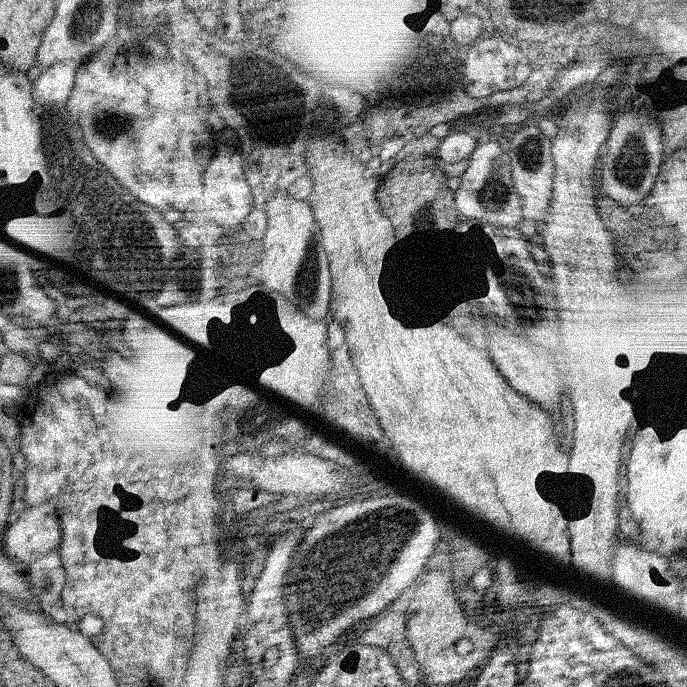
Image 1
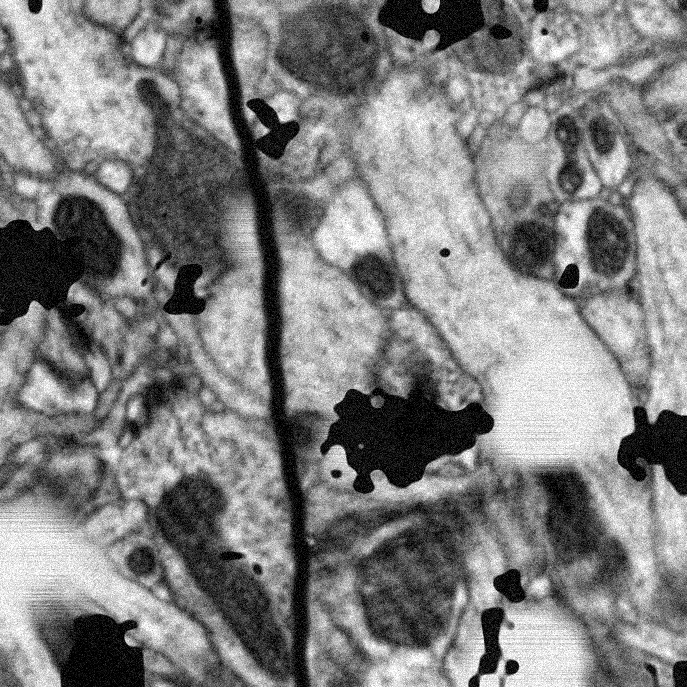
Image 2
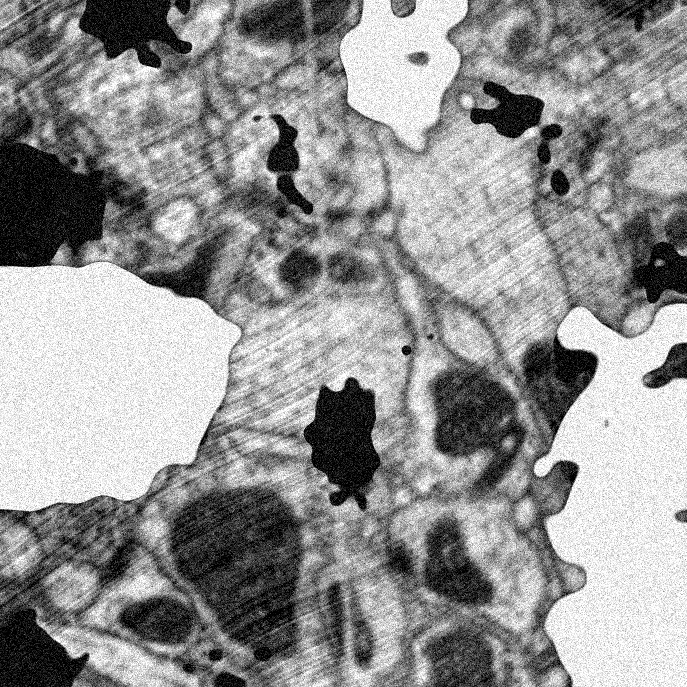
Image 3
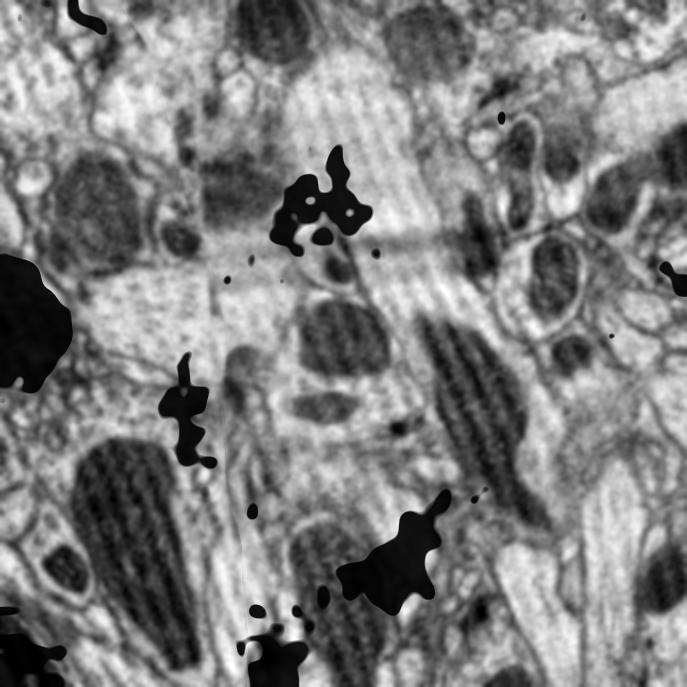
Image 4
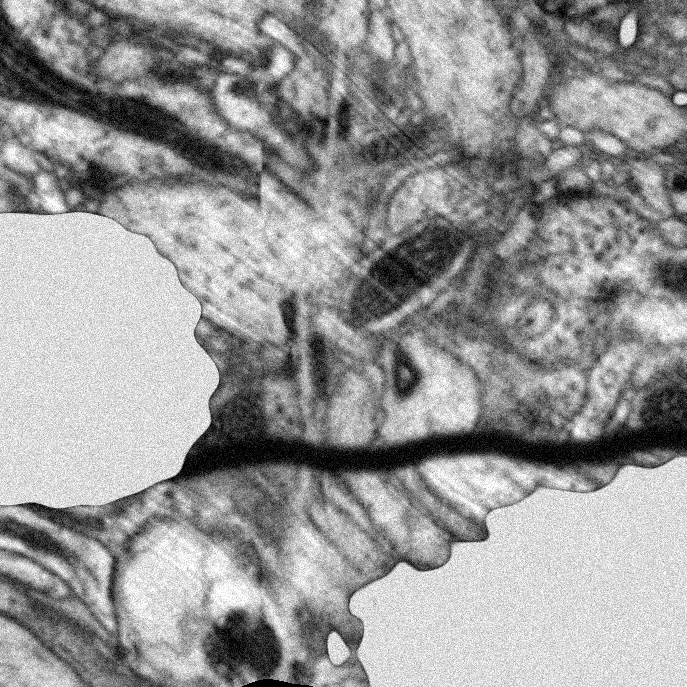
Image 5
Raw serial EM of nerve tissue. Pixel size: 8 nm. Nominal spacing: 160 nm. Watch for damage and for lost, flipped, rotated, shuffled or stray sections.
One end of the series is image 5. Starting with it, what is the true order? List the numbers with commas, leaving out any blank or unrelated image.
5, 3, 4, 2, 1

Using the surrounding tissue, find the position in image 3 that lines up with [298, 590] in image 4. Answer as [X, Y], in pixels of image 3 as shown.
[418, 666]

